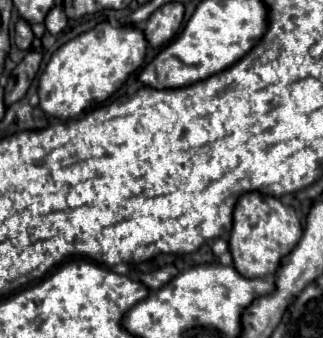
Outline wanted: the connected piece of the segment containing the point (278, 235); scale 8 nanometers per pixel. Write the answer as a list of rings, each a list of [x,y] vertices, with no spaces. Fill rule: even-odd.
[[[246,192],[238,198],[232,216],[230,232],[230,254],[234,258],[234,268],[246,278],[272,276],[278,268],[282,256],[286,256],[300,240],[302,226],[294,208],[284,206],[278,198],[260,192]]]

